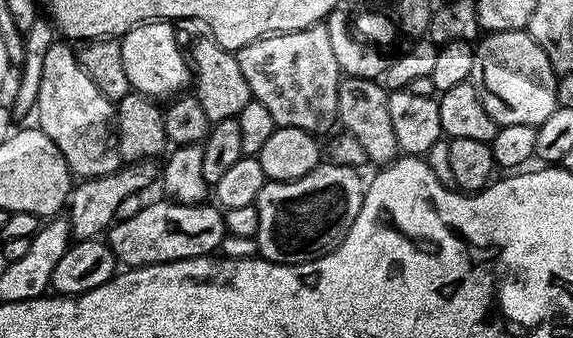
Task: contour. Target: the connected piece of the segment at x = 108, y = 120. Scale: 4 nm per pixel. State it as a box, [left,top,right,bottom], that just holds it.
[35,40,123,179]

